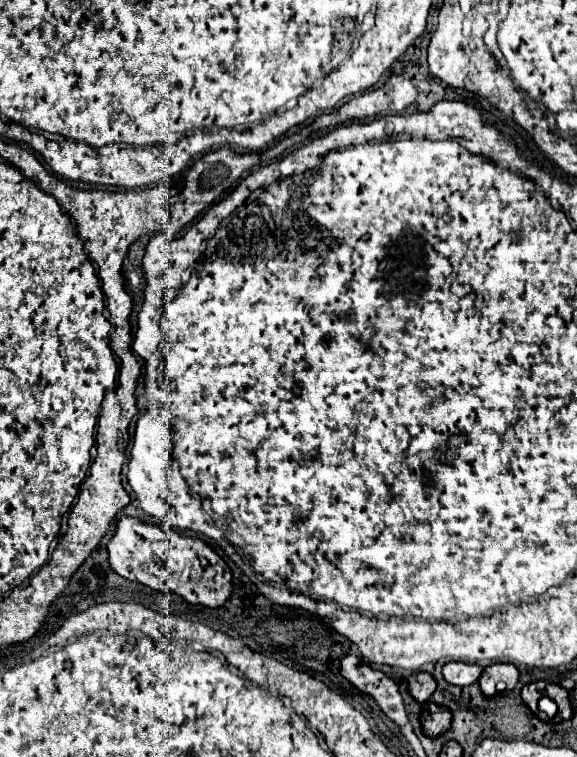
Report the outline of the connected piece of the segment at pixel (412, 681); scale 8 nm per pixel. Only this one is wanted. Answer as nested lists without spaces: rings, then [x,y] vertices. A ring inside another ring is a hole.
[[[416,672],[408,678],[408,690],[418,702],[426,702],[434,690],[436,690],[436,680],[428,672]]]

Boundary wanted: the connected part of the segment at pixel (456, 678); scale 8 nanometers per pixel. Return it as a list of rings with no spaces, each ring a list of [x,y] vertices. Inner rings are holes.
[[[448,662],[444,664],[444,678],[446,682],[454,686],[470,686],[478,682],[482,674],[482,666],[478,664],[466,664],[466,662]]]

